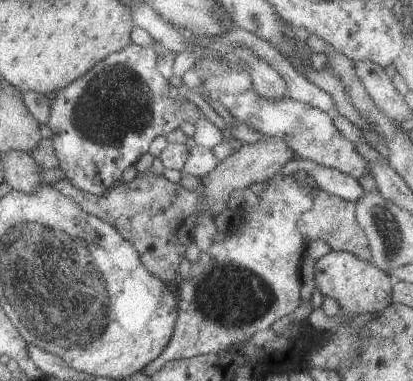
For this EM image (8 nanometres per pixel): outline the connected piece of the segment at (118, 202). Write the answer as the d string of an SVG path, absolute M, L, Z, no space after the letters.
M269 136L263 142L242 144L230 156L219 163L202 177L203 193L189 191L180 183L167 180L163 175L145 170L139 172L131 182L121 181L100 196L89 194L76 188L69 180L53 183L63 195L74 199L87 213L109 222L139 252L145 267L169 287L175 287L180 280L179 263L185 256L187 245L194 241L194 229L198 216L206 212L215 219L228 208L229 200L236 191L249 188L253 182L264 183L292 159L294 151L286 140Z

